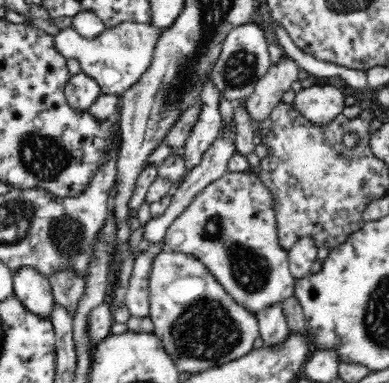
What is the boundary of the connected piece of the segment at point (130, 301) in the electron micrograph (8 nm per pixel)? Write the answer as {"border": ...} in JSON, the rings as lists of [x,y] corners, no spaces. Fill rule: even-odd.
{"border":[[[163,241],[153,242],[146,251],[140,252],[136,256],[125,296],[125,305],[131,316],[141,318],[150,315],[149,279],[152,263],[155,256],[165,250]]]}

